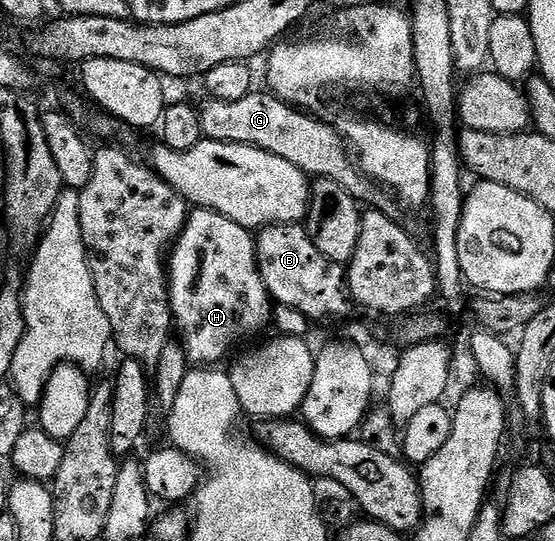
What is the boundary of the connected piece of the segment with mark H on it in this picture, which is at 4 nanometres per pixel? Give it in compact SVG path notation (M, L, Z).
M196 209L189 214L188 224L170 252L168 293L172 298L174 327L192 365L223 364L220 362L235 347L258 338L274 319L274 300L260 272L253 232L216 211Z

